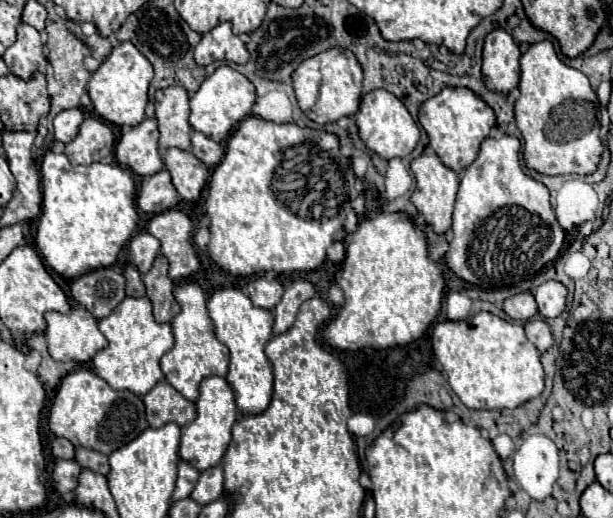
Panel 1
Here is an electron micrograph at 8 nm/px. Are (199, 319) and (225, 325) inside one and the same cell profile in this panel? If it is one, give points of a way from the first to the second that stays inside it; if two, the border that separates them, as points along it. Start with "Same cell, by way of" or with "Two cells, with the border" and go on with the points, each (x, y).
Two cells, with the border (208, 297), (207, 308), (210, 319), (214, 324), (216, 337), (226, 345), (230, 352), (229, 371), (226, 378)

